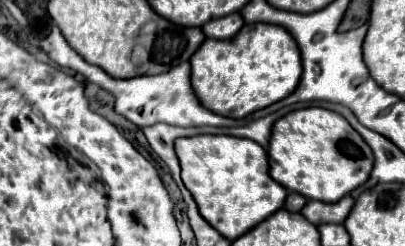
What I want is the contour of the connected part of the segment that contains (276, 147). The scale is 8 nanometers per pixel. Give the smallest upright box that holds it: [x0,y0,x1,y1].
[270,107,372,203]

